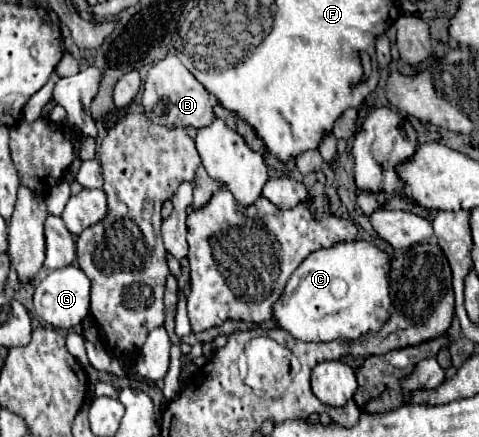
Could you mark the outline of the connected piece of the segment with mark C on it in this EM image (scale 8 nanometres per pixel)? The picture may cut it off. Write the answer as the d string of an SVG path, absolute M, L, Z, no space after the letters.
M342 240L330 248L312 252L288 280L284 294L274 306L274 320L280 328L304 342L328 342L328 340L360 340L368 332L378 332L390 316L390 256L366 240Z

